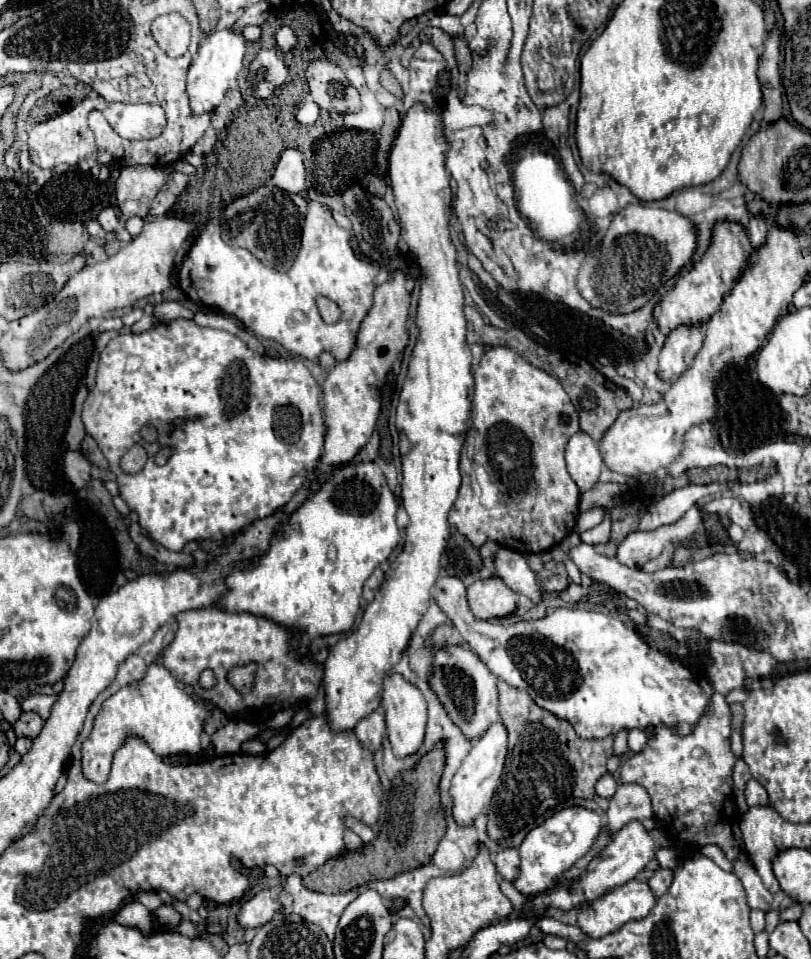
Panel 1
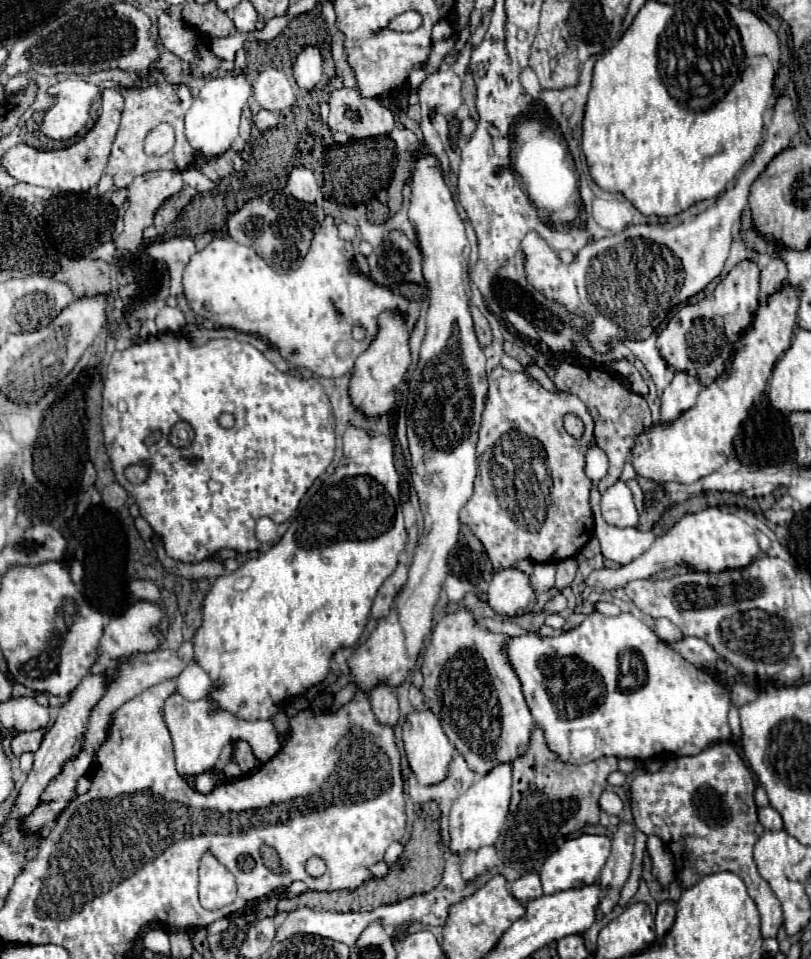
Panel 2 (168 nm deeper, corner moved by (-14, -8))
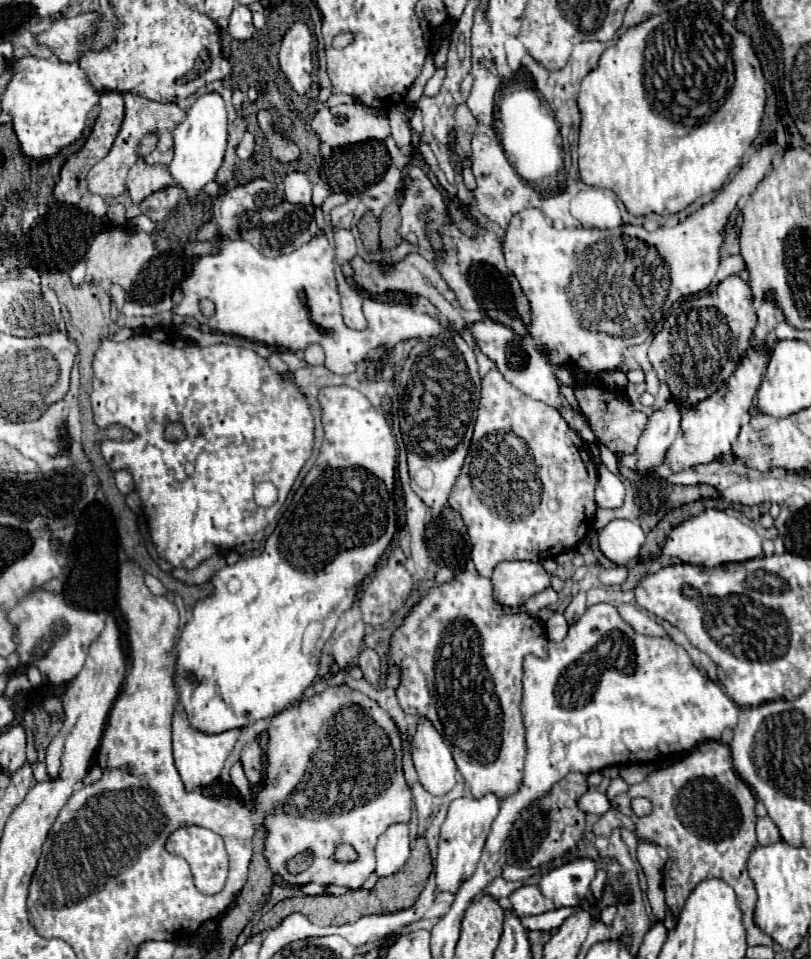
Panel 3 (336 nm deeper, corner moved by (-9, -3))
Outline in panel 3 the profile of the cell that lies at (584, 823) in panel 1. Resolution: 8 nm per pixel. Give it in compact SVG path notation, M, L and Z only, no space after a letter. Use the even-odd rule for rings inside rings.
M591 859L569 861L561 867L551 869L541 877L539 889L541 893L559 907L577 907L585 901L589 893L589 885L595 879L595 863Z

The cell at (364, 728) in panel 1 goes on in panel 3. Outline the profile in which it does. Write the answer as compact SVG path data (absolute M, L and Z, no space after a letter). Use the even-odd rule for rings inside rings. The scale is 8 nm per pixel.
M365 647L361 653L359 653L359 667L365 675L365 679L373 685L379 683L379 677L381 677L381 669L379 669L379 655L375 653L375 649L371 647Z

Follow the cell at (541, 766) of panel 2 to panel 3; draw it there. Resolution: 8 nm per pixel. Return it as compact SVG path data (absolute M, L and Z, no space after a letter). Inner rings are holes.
M569 773L565 779L553 785L547 797L543 797L533 807L523 811L513 835L509 837L509 843L505 843L509 865L523 867L523 869L541 867L577 845L577 841L585 833L585 813L579 811L575 803L587 791L585 779L587 777L581 773Z

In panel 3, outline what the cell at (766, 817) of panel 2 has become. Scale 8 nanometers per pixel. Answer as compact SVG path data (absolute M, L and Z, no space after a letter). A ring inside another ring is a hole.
M763 817L757 821L757 839L759 839L759 845L777 843L781 839L779 829L775 827L775 823L769 817Z

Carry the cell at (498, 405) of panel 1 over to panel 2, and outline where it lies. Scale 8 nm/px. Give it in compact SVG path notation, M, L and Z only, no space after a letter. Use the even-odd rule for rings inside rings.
M496 366L490 374L488 374L488 384L490 384L490 390L488 390L488 398L486 398L486 408L484 408L484 414L482 414L482 424L480 424L480 440L478 440L478 482L476 482L476 488L474 488L474 494L472 498L466 502L466 506L462 508L460 512L460 522L464 522L466 526L470 526L470 530L474 532L474 536L484 544L486 548L486 554L494 566L494 570L504 570L504 568L510 568L514 566L514 562L518 560L530 560L530 562L560 562L560 560L566 560L566 558L572 558L576 556L584 544L592 538L594 534L594 518L592 518L592 512L590 512L590 504L588 504L588 490L590 490L590 480L586 478L584 474L584 454L588 450L588 444L592 440L592 434L594 434L594 422L592 422L592 416L588 412L588 408L582 404L582 400L574 394L566 394L566 392L550 392L546 388L542 388L534 378L530 378L526 372L510 372L502 366ZM574 412L576 416L582 418L584 422L584 434L582 438L572 438L564 426L562 426L562 418L566 414Z

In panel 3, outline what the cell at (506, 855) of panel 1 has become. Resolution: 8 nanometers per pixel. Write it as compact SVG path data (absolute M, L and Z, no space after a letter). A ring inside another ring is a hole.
M525 885L521 889L517 889L511 897L509 897L513 911L517 911L519 917L531 917L531 915L541 915L547 911L547 901L541 895L539 887L535 885Z

